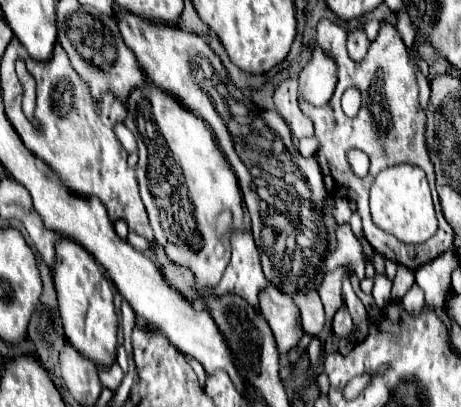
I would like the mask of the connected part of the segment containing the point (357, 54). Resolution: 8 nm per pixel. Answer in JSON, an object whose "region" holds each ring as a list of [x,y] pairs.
{"region":[[[361,28],[357,30],[351,30],[349,32],[349,38],[347,38],[347,48],[349,48],[349,56],[359,62],[365,54],[367,54],[367,48],[369,48],[369,40],[365,36],[365,32]]]}

